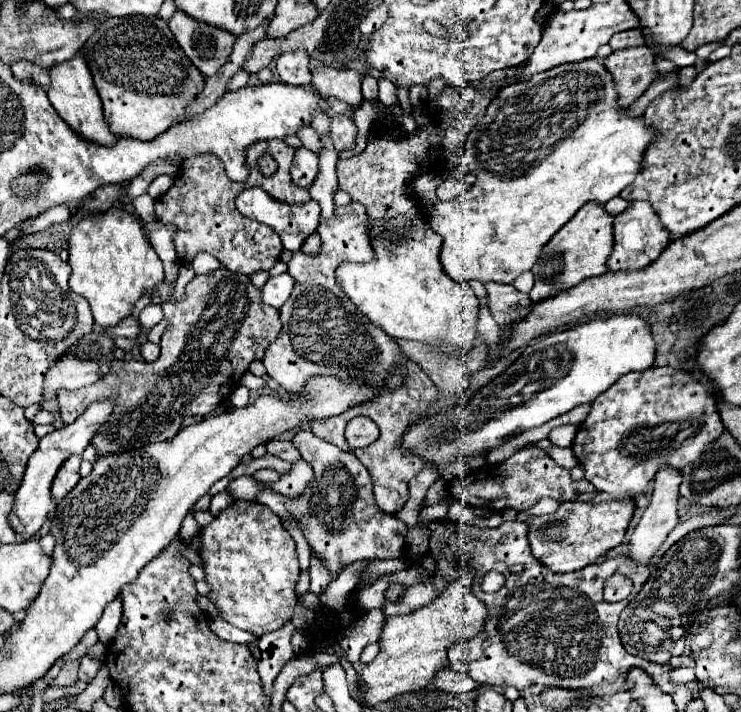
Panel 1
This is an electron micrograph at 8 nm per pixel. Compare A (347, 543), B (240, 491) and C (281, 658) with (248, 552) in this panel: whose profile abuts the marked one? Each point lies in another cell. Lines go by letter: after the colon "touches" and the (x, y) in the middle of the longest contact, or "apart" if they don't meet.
A: touches (270, 509)
B: touches (245, 500)
C: touches (275, 629)

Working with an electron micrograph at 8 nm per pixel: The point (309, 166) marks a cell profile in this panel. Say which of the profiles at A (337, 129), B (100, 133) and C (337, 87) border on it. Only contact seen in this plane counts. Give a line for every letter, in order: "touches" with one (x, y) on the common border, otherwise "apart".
A: apart
B: apart
C: apart

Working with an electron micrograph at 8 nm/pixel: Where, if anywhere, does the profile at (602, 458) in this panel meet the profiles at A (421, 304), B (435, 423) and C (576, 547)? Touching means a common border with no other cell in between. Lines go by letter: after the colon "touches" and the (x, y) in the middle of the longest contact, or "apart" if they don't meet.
A: apart
B: touches (620, 377)
C: touches (620, 496)

